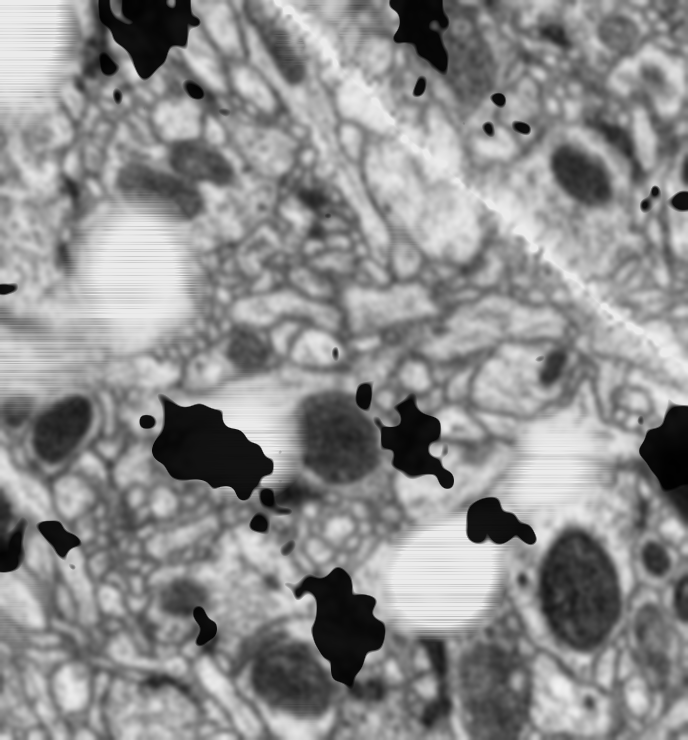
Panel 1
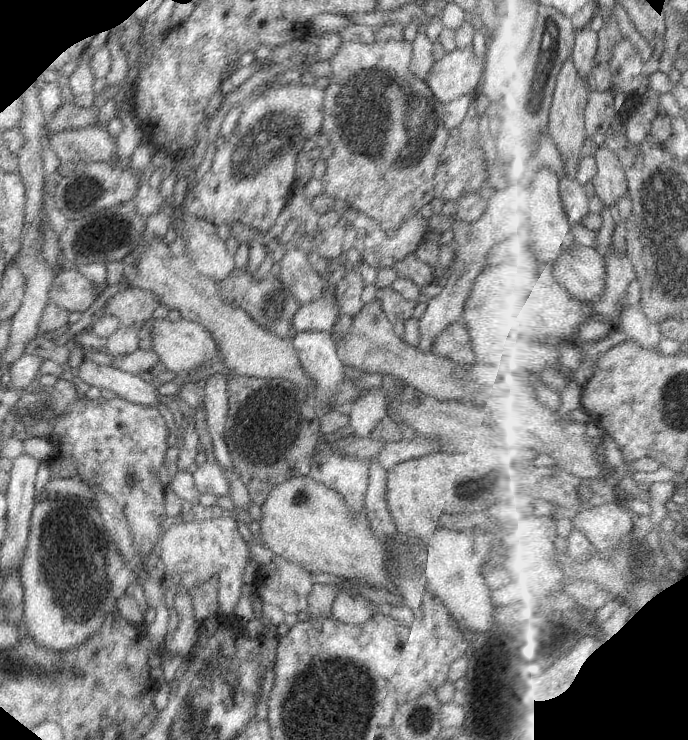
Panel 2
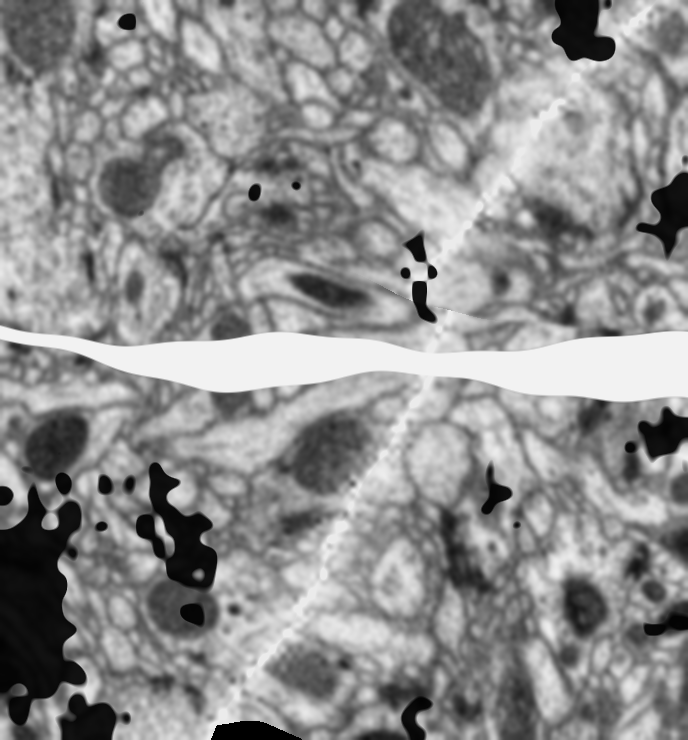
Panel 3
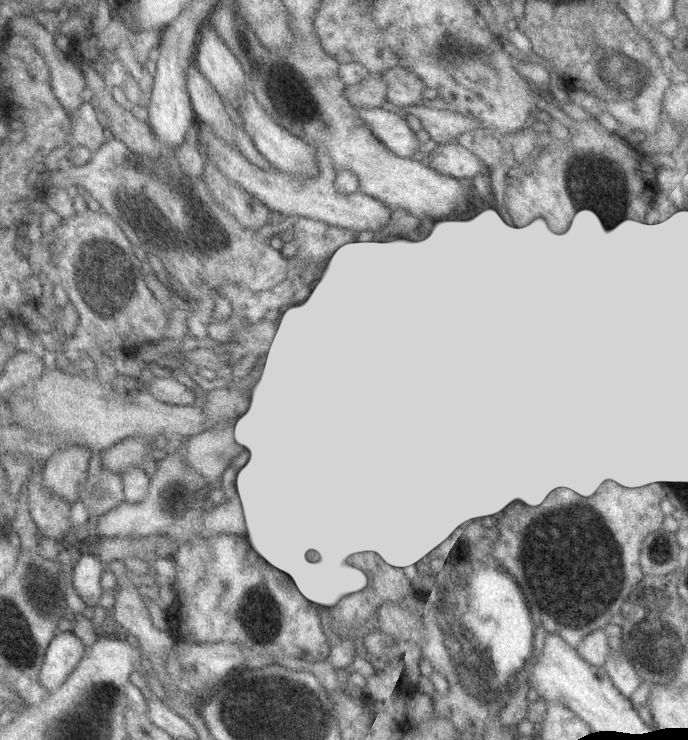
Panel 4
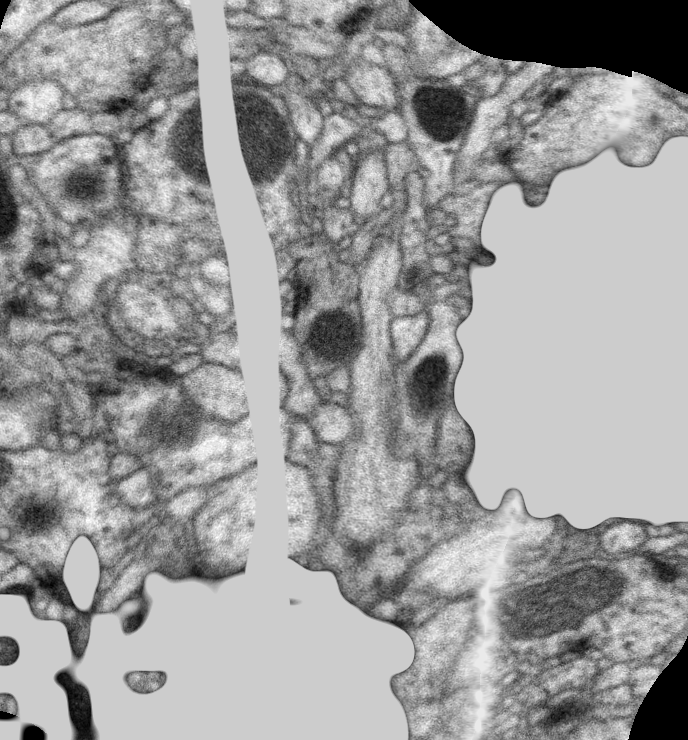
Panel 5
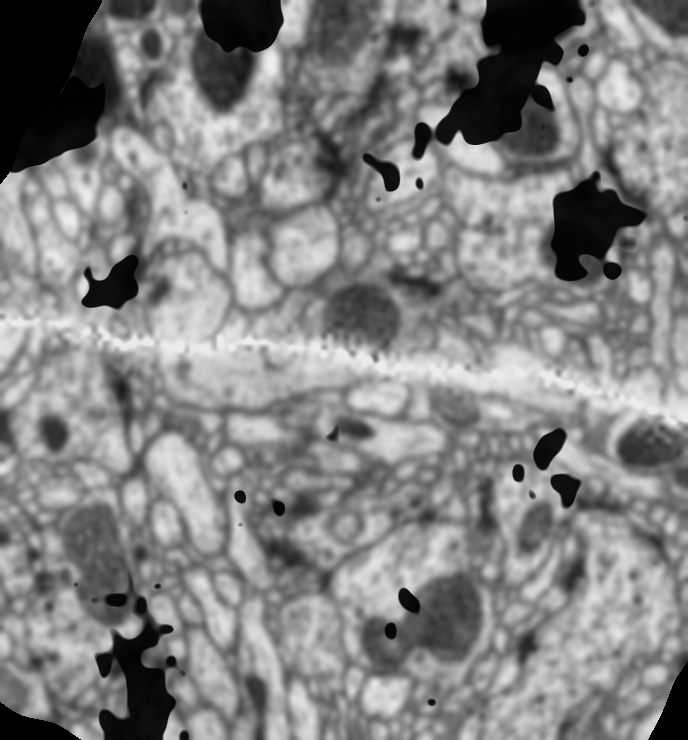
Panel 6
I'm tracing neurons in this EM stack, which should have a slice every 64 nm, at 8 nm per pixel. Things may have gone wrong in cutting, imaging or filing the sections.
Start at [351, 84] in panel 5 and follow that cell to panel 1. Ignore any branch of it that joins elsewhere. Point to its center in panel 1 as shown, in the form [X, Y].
[73, 496]

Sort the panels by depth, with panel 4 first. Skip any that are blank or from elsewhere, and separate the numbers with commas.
4, 2, 1, 6, 3, 5

